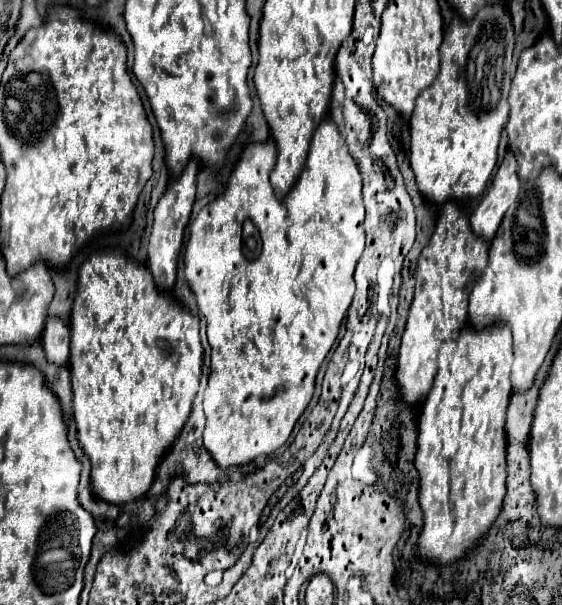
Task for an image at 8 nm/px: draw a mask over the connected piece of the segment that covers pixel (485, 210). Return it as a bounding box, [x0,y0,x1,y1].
[470,152,520,242]

